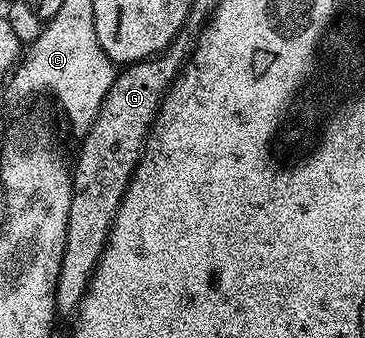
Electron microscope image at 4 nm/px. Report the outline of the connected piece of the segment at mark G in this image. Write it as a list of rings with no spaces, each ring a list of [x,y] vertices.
[[[176,38],[165,51],[150,60],[126,65],[116,75],[113,86],[109,86],[109,94],[105,94],[105,102],[101,102],[98,118],[82,133],[83,145],[79,148],[75,164],[73,160],[69,226],[55,291],[55,307],[60,313],[74,313],[87,293],[91,274],[101,258],[111,233],[111,224],[127,192],[131,173],[143,157],[143,146],[151,132],[151,123],[159,113],[163,97],[188,59],[189,48],[182,44],[182,39]]]

